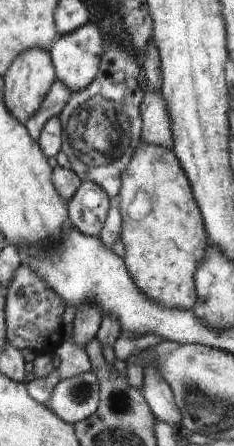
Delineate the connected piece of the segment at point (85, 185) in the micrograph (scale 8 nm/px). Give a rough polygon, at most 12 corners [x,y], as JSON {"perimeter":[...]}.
{"perimeter":[[83,181],[68,200],[73,226],[97,237],[110,199]]}

